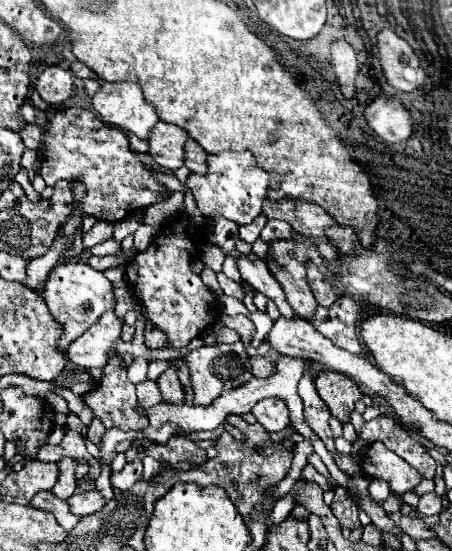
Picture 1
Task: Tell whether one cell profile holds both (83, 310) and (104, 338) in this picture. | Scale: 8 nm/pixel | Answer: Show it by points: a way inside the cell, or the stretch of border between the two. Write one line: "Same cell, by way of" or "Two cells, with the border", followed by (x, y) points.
Two cells, with the border (66, 352), (66, 348), (77, 337), (83, 335), (107, 311), (115, 309)

